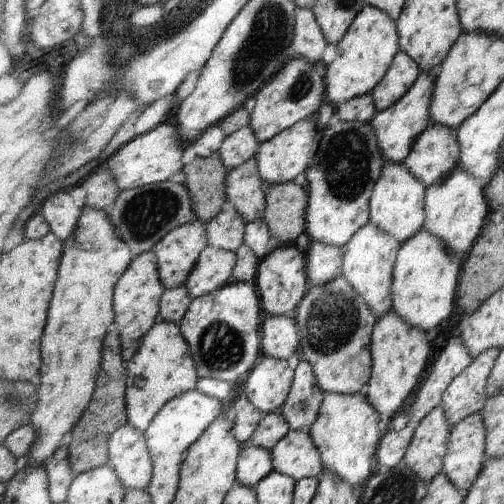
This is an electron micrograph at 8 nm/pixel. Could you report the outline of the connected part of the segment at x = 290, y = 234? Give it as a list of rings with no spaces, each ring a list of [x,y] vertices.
[[[297,182],[270,185],[267,188],[267,209],[264,219],[246,224],[244,243],[263,260],[281,245],[295,243],[301,234],[305,233],[305,212],[308,210],[307,194]]]

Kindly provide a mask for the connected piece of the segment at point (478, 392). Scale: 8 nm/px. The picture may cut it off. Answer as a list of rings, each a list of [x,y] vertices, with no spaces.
[[[489,348],[482,356],[473,359],[467,368],[445,392],[442,406],[445,406],[449,423],[454,428],[459,422],[473,414],[483,413],[489,402],[489,380],[498,363],[501,348]]]

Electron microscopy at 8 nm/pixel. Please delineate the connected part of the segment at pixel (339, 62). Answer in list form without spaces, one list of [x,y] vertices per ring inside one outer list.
[[[367,5],[339,42],[336,59],[328,66],[326,82],[329,103],[335,107],[359,96],[372,94],[382,83],[400,51],[396,22],[387,12]]]

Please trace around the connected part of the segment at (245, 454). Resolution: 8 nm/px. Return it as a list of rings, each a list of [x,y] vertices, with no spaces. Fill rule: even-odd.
[[[242,445],[238,461],[238,484],[256,489],[275,470],[272,452],[257,446]]]

